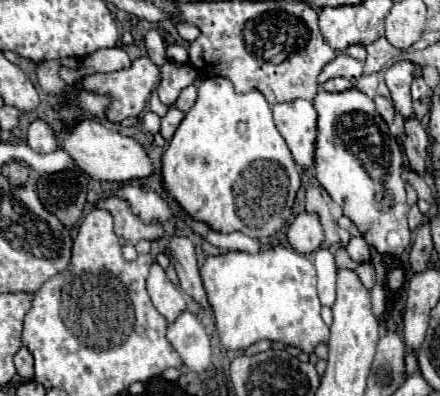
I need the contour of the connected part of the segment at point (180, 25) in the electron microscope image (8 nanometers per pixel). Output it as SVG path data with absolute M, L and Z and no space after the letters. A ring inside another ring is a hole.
M177 21L175 27L177 27L179 35L181 35L185 41L195 41L195 39L201 35L201 31L199 31L195 25L189 25L189 23L183 23L183 21Z

